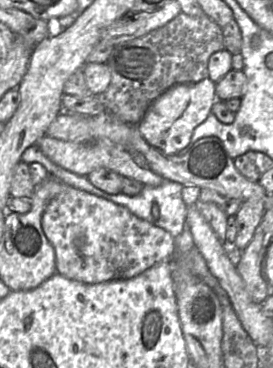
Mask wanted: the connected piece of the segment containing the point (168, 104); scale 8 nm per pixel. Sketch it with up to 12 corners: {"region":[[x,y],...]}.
{"region":[[216,82],[174,85],[150,105],[140,134],[164,154],[188,146],[212,113]]}

